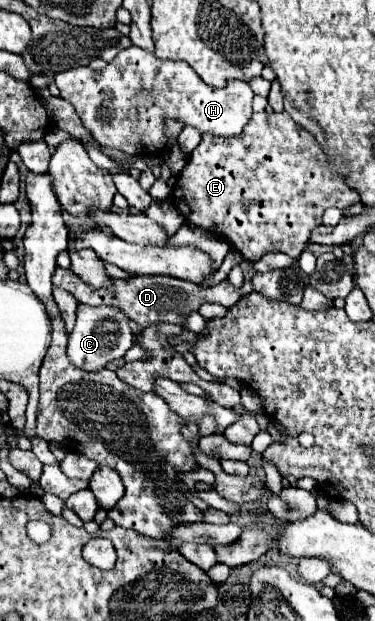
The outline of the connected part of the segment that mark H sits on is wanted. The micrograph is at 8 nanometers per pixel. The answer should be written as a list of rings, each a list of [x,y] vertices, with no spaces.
[[[127,47],[123,49],[111,63],[107,63],[105,69],[93,71],[91,67],[75,67],[67,69],[55,75],[55,85],[61,91],[61,97],[69,101],[77,115],[81,117],[85,129],[97,139],[99,145],[121,149],[129,155],[163,155],[167,151],[167,135],[165,135],[165,123],[169,119],[179,121],[183,125],[191,125],[201,131],[201,135],[211,133],[217,137],[237,137],[241,135],[243,127],[251,119],[251,103],[253,103],[253,89],[247,81],[229,81],[225,87],[215,89],[203,83],[187,63],[171,61],[171,59],[159,59],[153,53],[141,49],[141,47]]]

